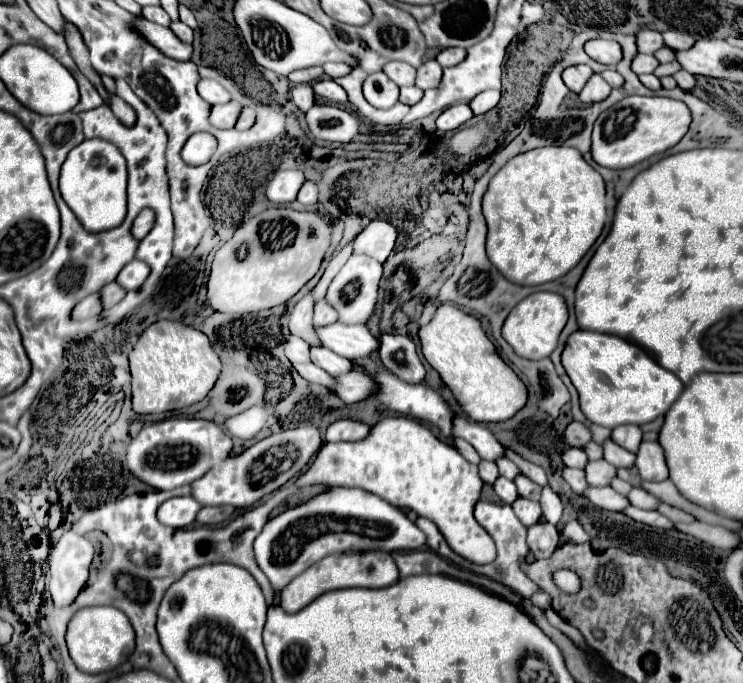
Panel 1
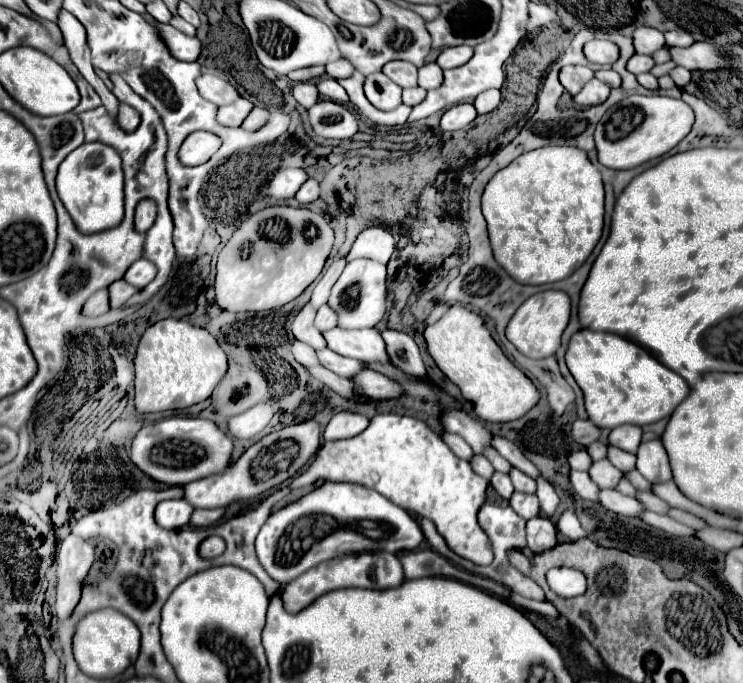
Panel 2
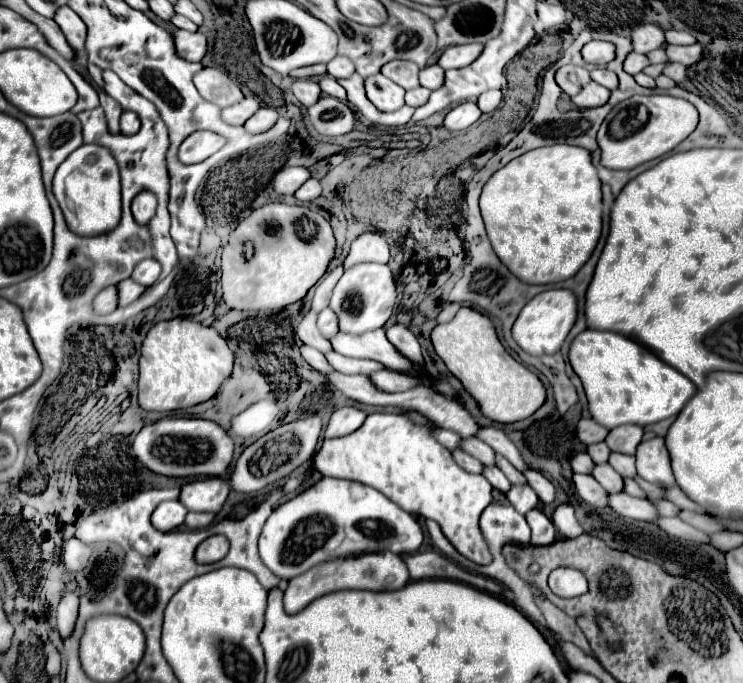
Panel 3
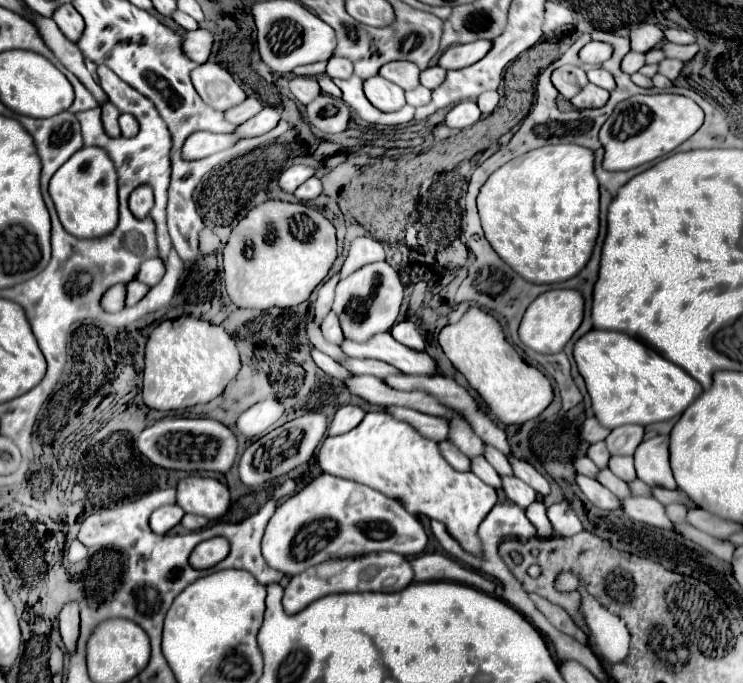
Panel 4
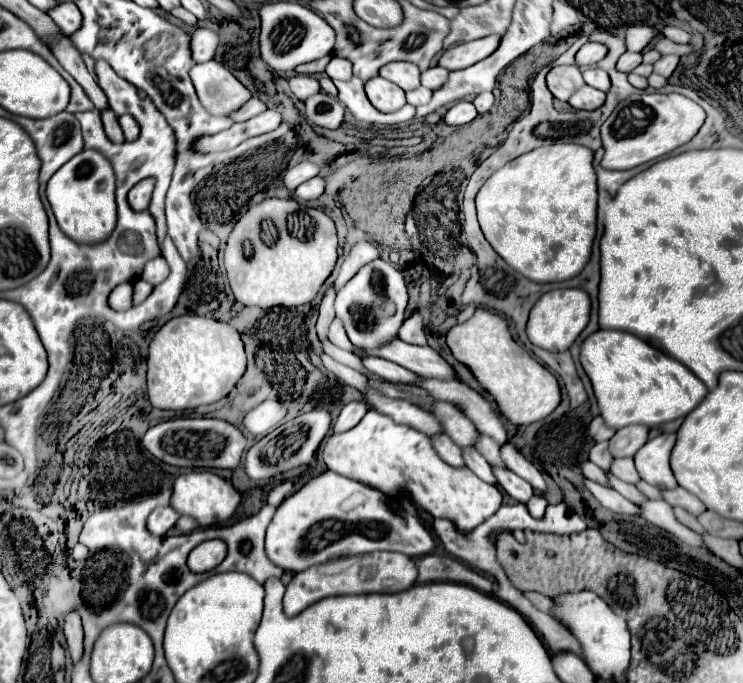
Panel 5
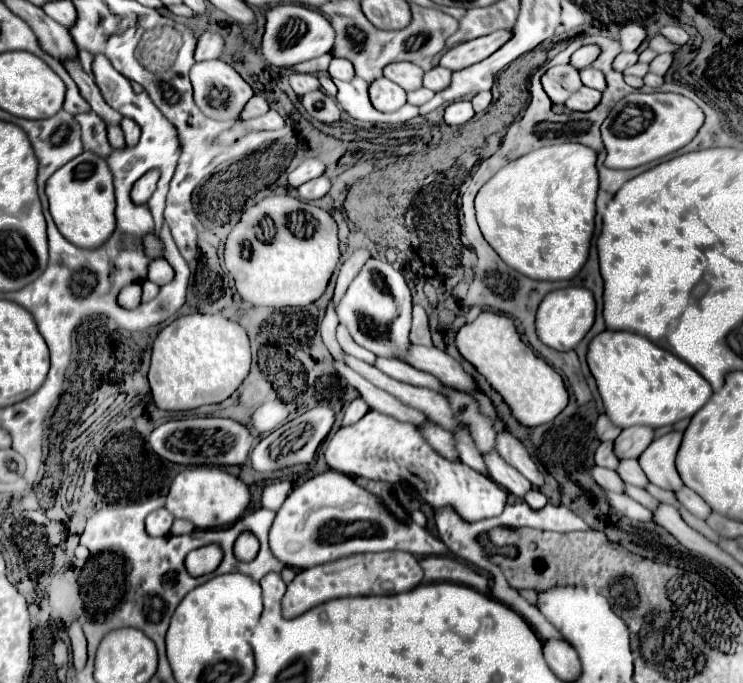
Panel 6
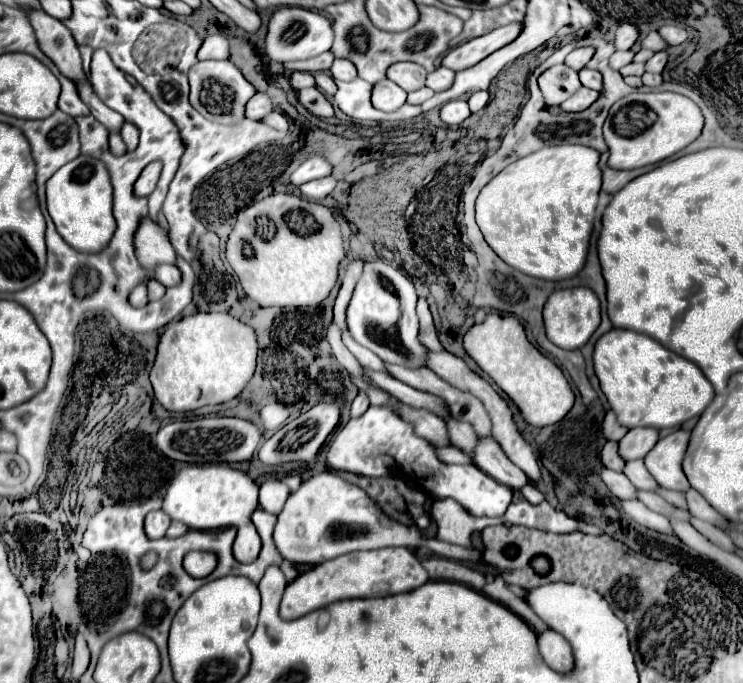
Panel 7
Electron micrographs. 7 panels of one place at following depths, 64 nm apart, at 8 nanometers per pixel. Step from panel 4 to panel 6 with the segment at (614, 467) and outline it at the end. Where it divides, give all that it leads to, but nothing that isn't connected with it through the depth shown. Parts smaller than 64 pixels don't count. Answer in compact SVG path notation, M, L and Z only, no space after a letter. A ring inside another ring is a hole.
M620 460L618 474L622 476L622 480L624 480L626 484L632 484L632 486L646 488L646 486L650 484L650 482L648 482L648 476L644 476L638 460Z

